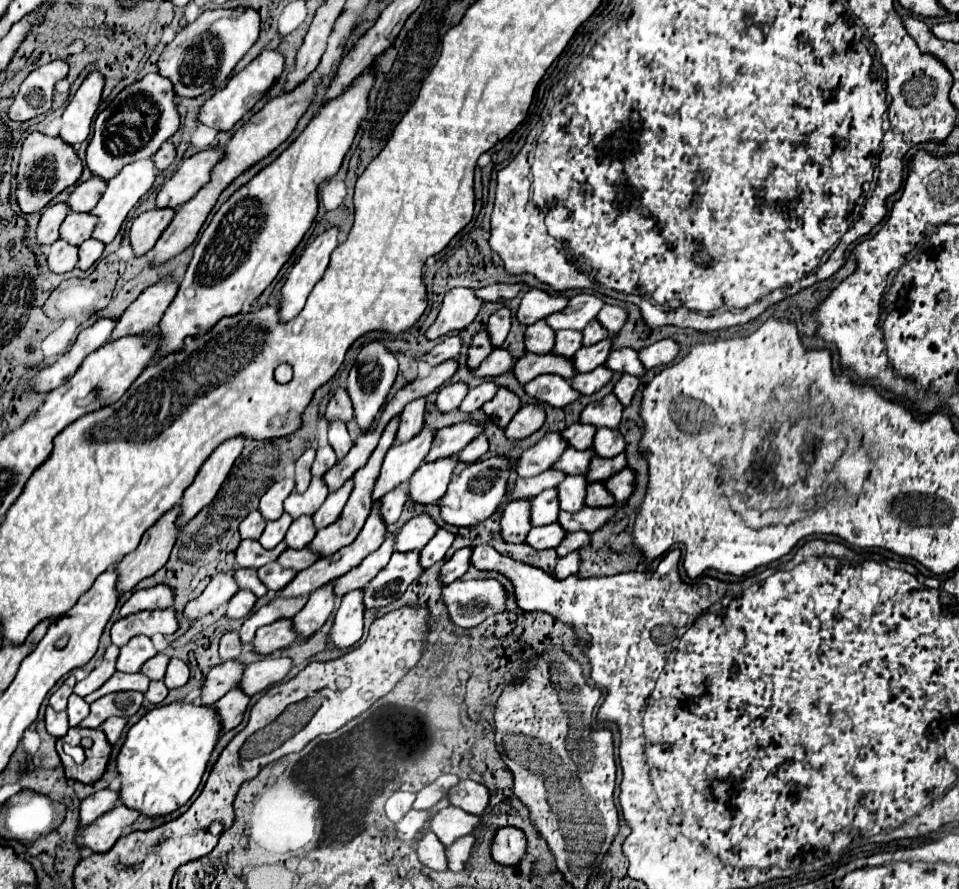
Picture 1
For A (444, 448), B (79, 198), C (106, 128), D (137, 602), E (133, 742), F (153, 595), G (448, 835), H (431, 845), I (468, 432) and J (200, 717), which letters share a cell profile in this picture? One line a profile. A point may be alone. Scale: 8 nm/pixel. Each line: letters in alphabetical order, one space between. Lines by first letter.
A I
B
C
D F
E J
G
H

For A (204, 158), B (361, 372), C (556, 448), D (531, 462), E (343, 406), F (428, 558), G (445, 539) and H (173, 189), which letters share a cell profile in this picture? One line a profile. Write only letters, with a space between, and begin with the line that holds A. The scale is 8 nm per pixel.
A H
B
C D
E
F G

